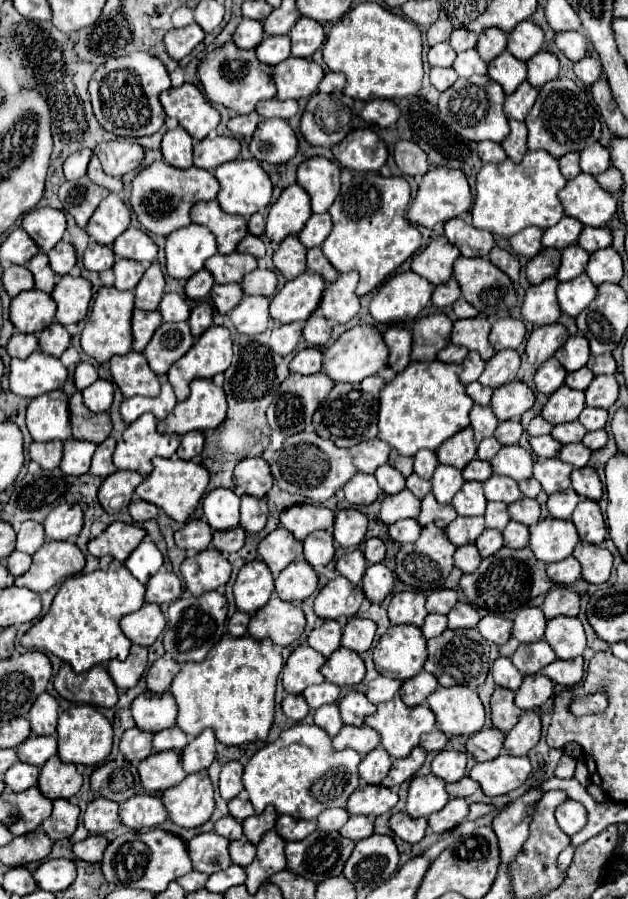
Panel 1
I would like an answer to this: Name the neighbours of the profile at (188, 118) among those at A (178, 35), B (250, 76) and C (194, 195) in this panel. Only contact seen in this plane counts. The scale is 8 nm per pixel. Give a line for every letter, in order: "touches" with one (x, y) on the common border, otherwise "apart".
A: apart
B: touches (205, 96)
C: apart

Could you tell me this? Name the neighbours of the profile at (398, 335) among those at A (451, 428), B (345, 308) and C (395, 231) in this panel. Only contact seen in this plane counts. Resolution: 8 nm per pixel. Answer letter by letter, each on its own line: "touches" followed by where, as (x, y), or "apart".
A: touches (404, 367)
B: apart
C: apart

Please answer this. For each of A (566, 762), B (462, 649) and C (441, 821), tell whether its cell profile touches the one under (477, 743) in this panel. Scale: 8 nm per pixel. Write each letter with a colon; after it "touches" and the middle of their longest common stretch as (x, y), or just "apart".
A: apart
B: apart
C: apart

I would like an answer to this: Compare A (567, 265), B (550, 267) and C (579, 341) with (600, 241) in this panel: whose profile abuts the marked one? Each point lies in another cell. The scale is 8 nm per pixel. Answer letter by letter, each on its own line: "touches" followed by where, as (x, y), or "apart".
A: touches (583, 248)
B: apart
C: apart

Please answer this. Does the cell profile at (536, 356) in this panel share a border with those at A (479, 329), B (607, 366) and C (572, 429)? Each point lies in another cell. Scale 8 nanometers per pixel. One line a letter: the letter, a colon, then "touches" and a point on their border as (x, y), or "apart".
A: apart
B: apart
C: apart

